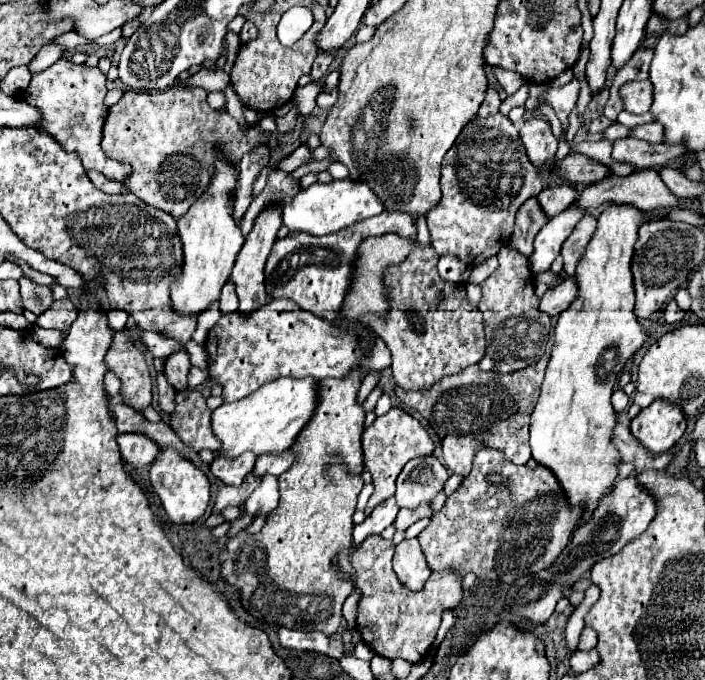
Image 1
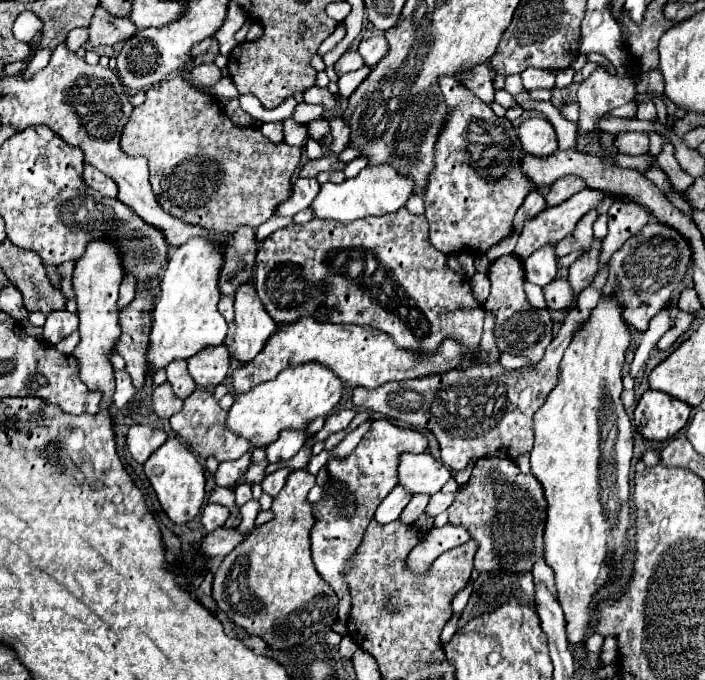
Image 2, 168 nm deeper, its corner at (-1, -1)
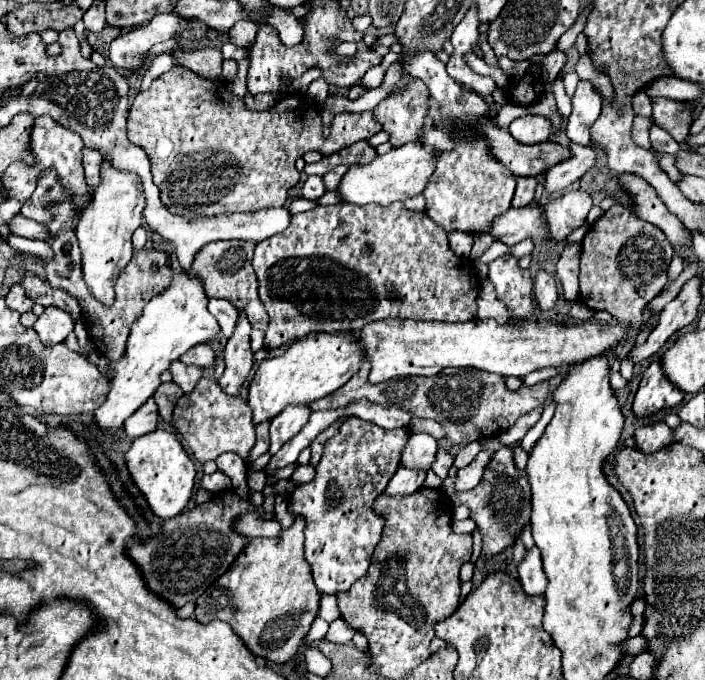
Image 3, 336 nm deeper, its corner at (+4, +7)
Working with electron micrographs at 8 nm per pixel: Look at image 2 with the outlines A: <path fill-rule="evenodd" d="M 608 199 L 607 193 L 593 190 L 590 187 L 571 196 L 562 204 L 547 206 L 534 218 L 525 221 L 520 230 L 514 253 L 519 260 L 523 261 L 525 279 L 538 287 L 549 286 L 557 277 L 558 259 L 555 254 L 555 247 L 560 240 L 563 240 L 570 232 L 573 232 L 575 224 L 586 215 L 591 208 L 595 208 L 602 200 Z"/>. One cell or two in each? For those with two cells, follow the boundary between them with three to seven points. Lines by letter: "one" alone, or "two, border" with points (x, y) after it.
A: two, border (555, 246), (547, 243), (522, 260)

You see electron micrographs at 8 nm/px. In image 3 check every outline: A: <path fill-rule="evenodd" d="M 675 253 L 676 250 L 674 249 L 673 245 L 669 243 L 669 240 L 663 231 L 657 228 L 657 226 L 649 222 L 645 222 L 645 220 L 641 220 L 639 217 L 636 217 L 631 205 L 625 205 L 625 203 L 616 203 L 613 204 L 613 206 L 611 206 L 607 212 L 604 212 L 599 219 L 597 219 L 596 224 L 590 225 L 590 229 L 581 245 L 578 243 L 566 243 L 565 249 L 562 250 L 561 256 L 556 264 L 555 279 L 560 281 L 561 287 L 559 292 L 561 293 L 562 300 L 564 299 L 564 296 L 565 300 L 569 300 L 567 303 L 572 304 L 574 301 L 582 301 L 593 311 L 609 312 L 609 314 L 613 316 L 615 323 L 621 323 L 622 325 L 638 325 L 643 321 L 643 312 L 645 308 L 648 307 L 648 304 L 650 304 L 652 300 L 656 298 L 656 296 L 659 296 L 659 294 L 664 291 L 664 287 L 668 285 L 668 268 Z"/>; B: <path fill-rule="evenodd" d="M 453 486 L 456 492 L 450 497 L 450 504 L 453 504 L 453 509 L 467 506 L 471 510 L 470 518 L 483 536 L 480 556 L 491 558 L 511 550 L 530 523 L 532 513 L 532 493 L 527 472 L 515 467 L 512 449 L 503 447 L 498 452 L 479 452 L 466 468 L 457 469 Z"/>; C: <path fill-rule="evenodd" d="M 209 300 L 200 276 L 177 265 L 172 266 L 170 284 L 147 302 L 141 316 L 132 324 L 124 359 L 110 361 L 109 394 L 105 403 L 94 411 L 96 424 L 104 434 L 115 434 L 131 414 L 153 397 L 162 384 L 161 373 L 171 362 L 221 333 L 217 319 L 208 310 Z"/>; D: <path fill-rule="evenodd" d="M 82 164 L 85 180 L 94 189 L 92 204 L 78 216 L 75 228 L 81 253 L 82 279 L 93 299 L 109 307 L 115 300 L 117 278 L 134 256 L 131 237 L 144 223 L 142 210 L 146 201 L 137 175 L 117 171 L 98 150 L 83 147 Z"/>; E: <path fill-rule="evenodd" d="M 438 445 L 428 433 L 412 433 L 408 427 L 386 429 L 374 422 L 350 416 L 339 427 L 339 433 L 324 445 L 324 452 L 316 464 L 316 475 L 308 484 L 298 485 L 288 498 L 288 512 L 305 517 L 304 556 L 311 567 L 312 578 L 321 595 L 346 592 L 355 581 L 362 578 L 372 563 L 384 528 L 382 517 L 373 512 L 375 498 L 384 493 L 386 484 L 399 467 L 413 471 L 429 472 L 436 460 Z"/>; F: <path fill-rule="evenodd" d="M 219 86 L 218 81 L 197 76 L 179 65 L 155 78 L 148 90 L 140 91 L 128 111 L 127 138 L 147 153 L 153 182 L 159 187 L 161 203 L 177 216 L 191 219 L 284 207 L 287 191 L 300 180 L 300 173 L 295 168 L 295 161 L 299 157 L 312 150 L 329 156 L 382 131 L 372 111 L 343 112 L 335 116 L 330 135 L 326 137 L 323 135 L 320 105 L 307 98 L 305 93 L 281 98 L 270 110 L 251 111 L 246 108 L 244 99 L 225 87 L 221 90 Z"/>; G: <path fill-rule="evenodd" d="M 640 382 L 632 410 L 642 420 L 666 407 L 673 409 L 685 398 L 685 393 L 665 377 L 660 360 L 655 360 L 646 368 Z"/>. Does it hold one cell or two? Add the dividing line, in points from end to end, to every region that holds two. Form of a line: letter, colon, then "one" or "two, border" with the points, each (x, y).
A: two, border (580, 245), (579, 271), (577, 276), (580, 300)
B: two, border (494, 452), (484, 466), (478, 482), (470, 489), (456, 491)
C: one
D: two, border (104, 159), (101, 164), (101, 179), (94, 189)
E: two, border (411, 432), (400, 454), (400, 466)
F: one
G: one

